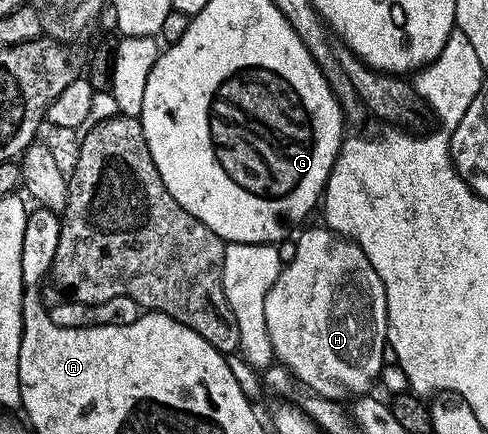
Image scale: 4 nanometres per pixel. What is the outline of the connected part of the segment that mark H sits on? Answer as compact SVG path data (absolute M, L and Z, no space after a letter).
M328 226L320 227L306 227L306 232L296 237L295 258L282 267L266 295L267 331L273 355L292 375L294 372L307 387L313 388L309 390L322 397L336 397L337 388L346 388L352 394L365 394L380 374L385 356L387 360L385 287L379 274L375 274L375 266L371 266L367 254L363 254L355 241Z

